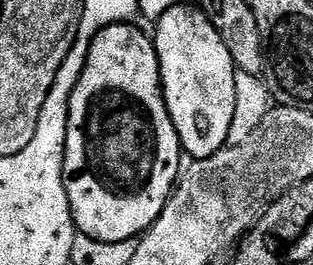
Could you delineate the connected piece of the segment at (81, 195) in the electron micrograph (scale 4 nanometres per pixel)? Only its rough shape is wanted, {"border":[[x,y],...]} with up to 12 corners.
{"border":[[149,33],[96,41],[68,103],[79,234],[129,243],[182,149]]}

